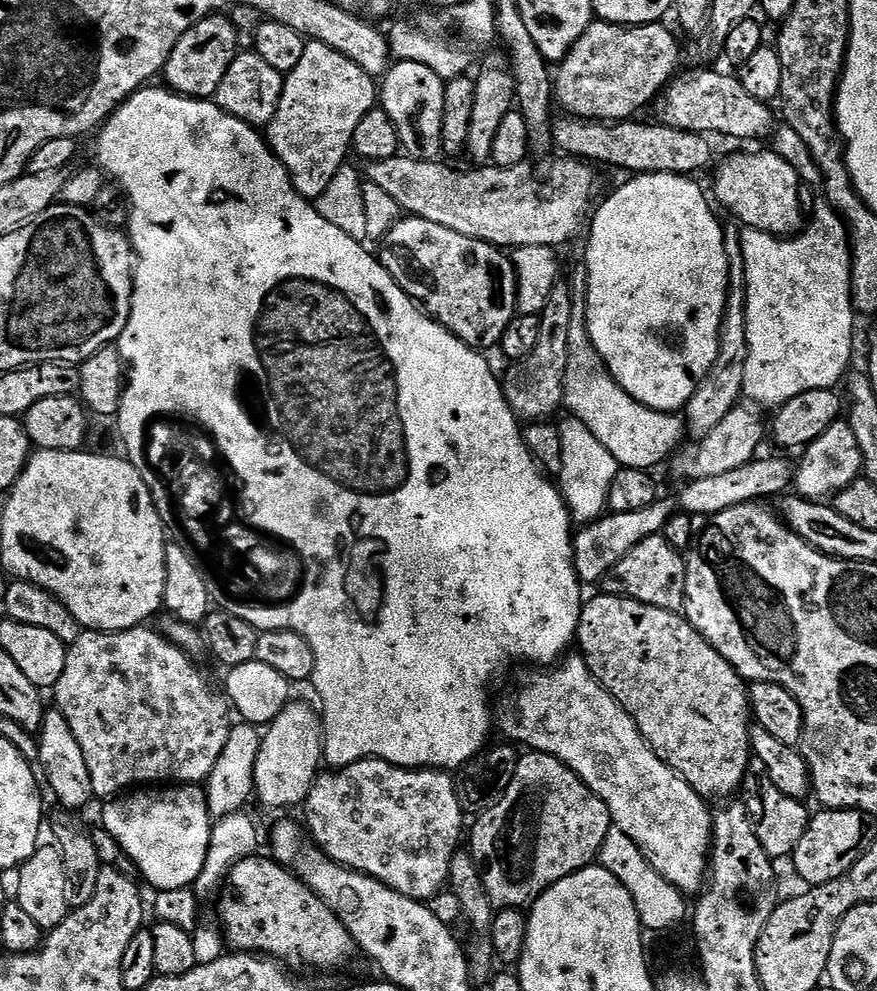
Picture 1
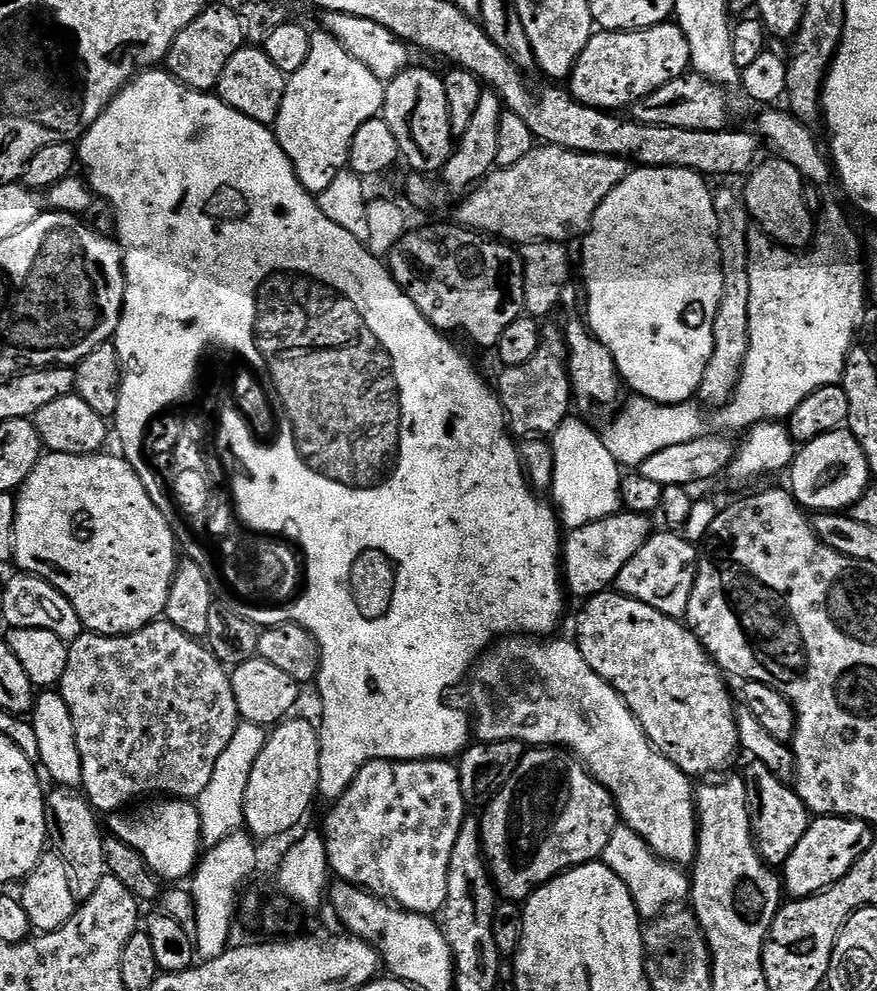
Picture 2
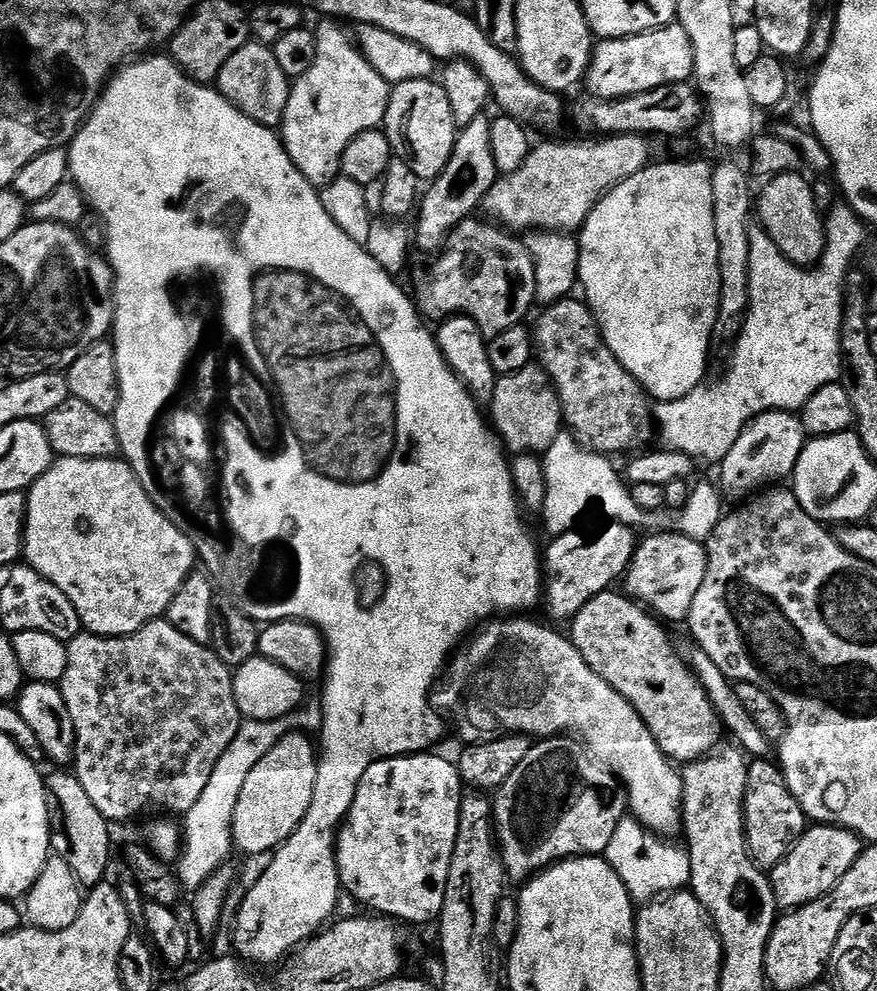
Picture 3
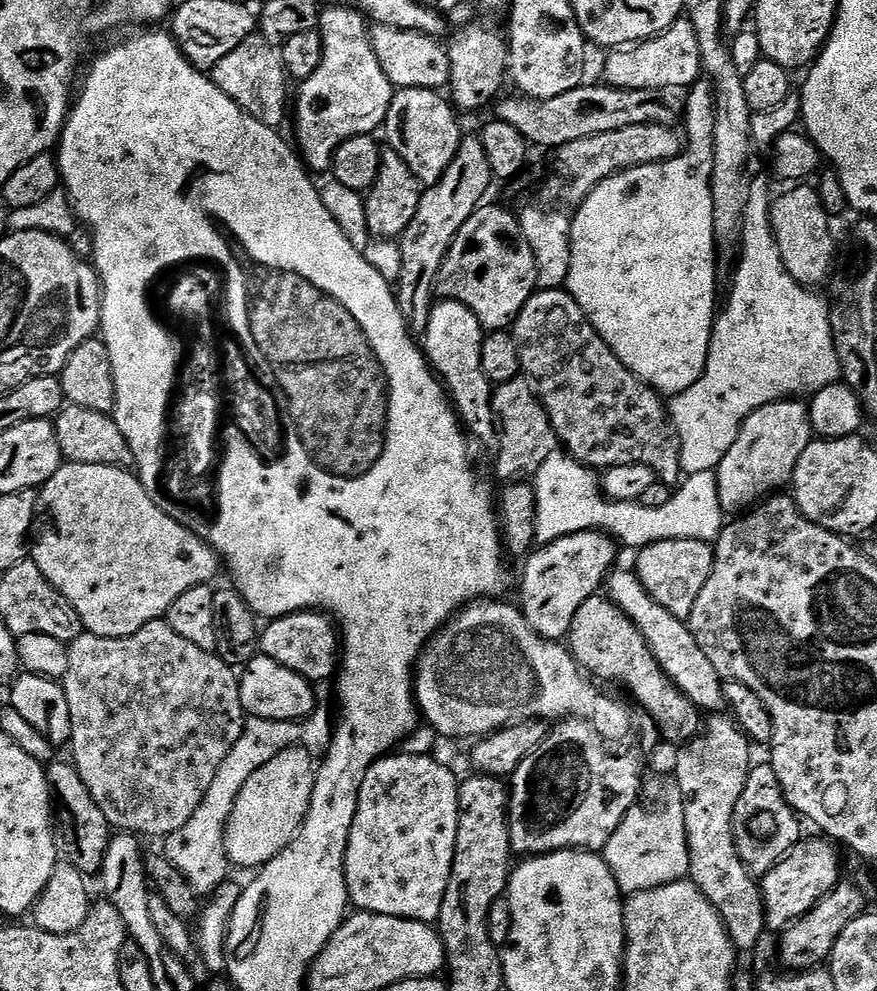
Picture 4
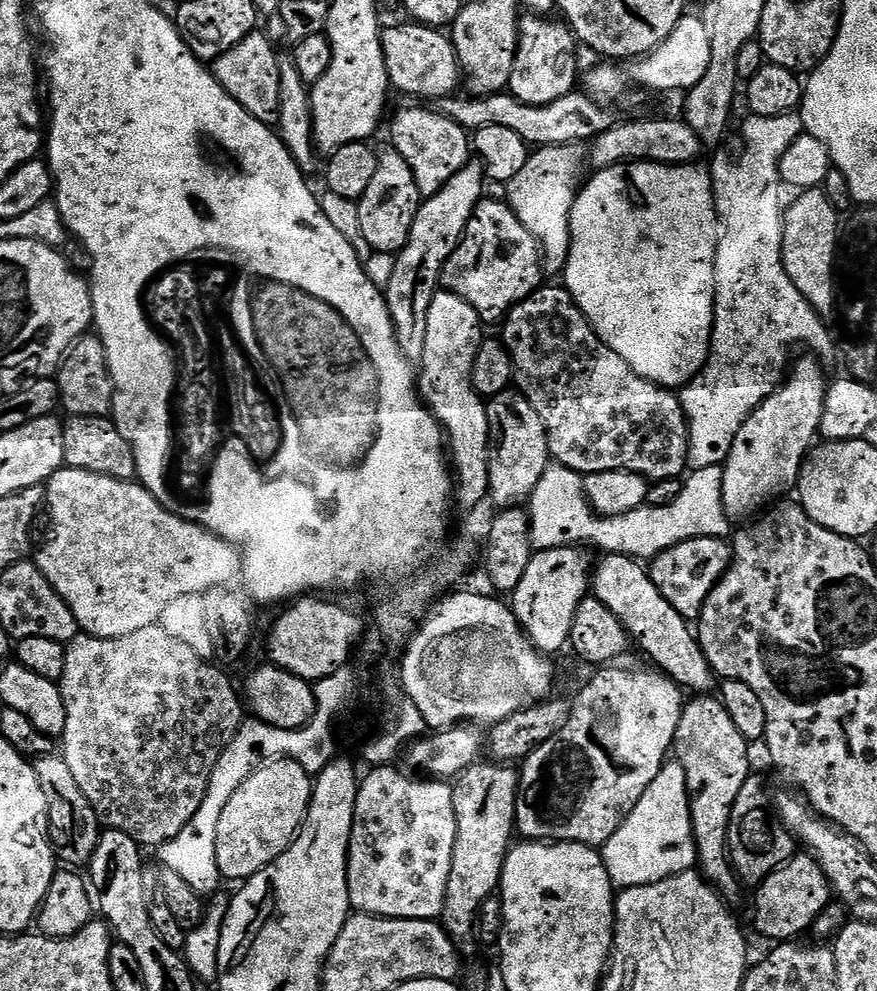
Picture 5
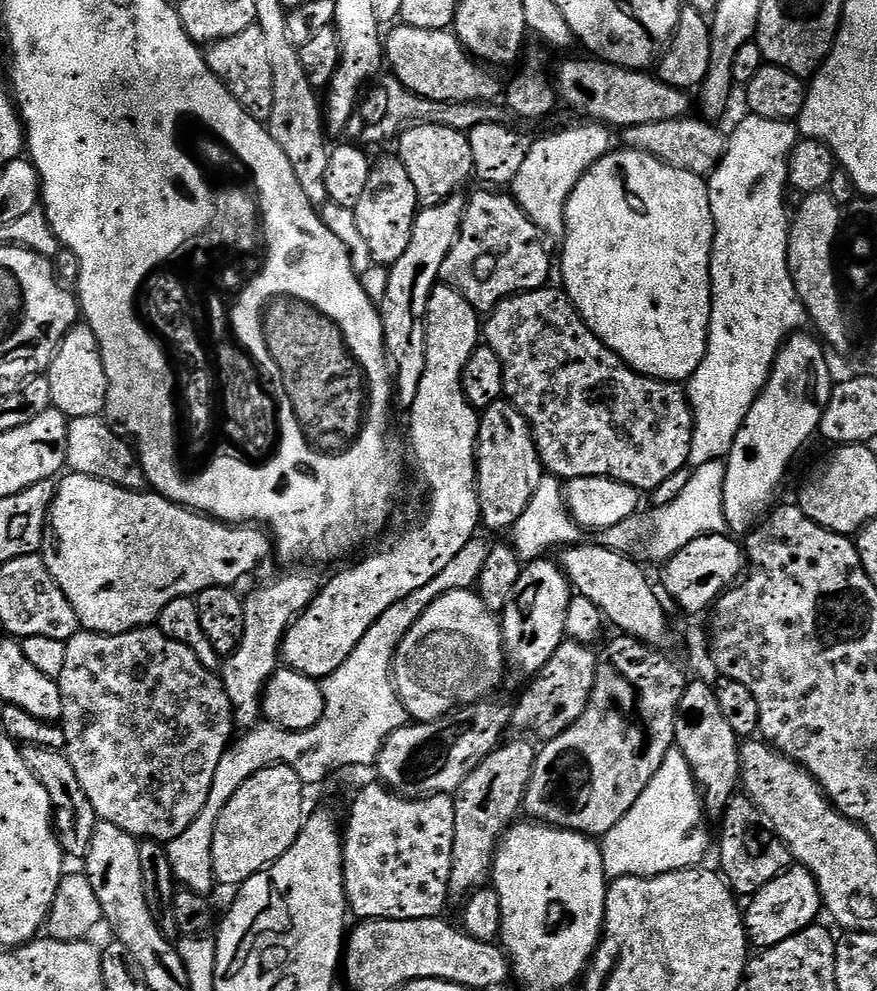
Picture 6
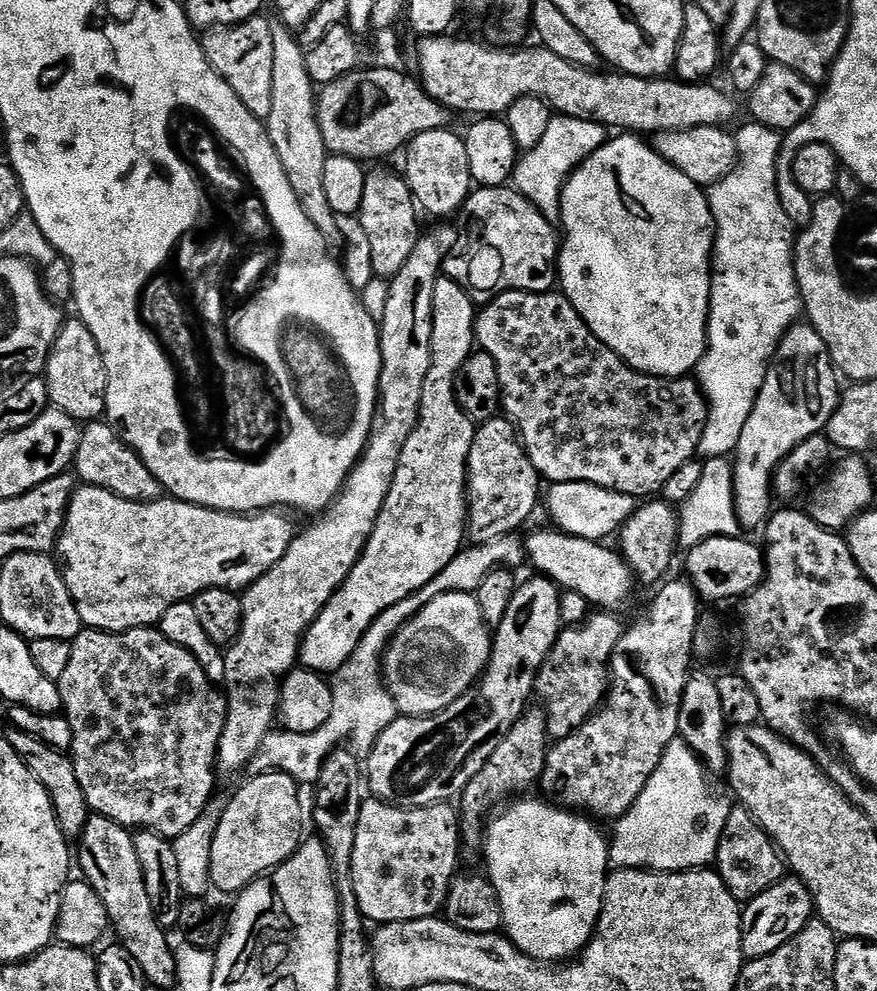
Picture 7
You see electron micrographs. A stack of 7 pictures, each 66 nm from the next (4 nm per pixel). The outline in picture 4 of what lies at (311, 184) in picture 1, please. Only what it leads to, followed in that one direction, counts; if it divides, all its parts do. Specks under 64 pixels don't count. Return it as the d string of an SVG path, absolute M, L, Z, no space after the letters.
M338 2L320 13L322 64L310 78L299 81L300 93L294 96L295 143L303 163L313 173L327 173L338 146L355 136L373 135L390 110L394 89L374 54L368 37L369 27L362 13L354 8L343 8Z

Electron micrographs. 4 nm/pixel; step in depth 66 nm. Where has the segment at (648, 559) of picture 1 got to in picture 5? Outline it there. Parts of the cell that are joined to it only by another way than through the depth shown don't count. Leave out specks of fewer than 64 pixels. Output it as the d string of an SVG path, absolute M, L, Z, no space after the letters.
M695 536L655 556L650 562L650 571L654 586L662 590L662 598L666 598L666 602L670 602L670 606L674 606L685 620L692 622L699 617L710 590L724 577L731 563L729 545L721 537Z

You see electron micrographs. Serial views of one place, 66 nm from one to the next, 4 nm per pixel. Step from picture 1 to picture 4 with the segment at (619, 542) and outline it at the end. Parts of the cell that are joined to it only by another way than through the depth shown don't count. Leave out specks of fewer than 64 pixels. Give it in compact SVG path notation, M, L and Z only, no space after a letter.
M579 532L537 547L523 561L524 577L520 580L518 607L524 613L526 622L539 636L557 642L567 637L570 626L574 622L574 614L578 614L578 606L582 606L582 602L586 602L591 596L597 595L607 581L608 573L617 567L616 548L618 549L617 541L605 532Z

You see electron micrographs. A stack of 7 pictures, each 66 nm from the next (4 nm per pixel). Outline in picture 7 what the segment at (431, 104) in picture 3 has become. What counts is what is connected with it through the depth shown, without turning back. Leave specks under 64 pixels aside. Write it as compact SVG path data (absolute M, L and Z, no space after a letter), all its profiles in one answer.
M448 128L426 130L406 145L408 161L404 164L402 176L407 180L416 204L432 216L455 217L474 190L464 137L459 131L452 131Z

